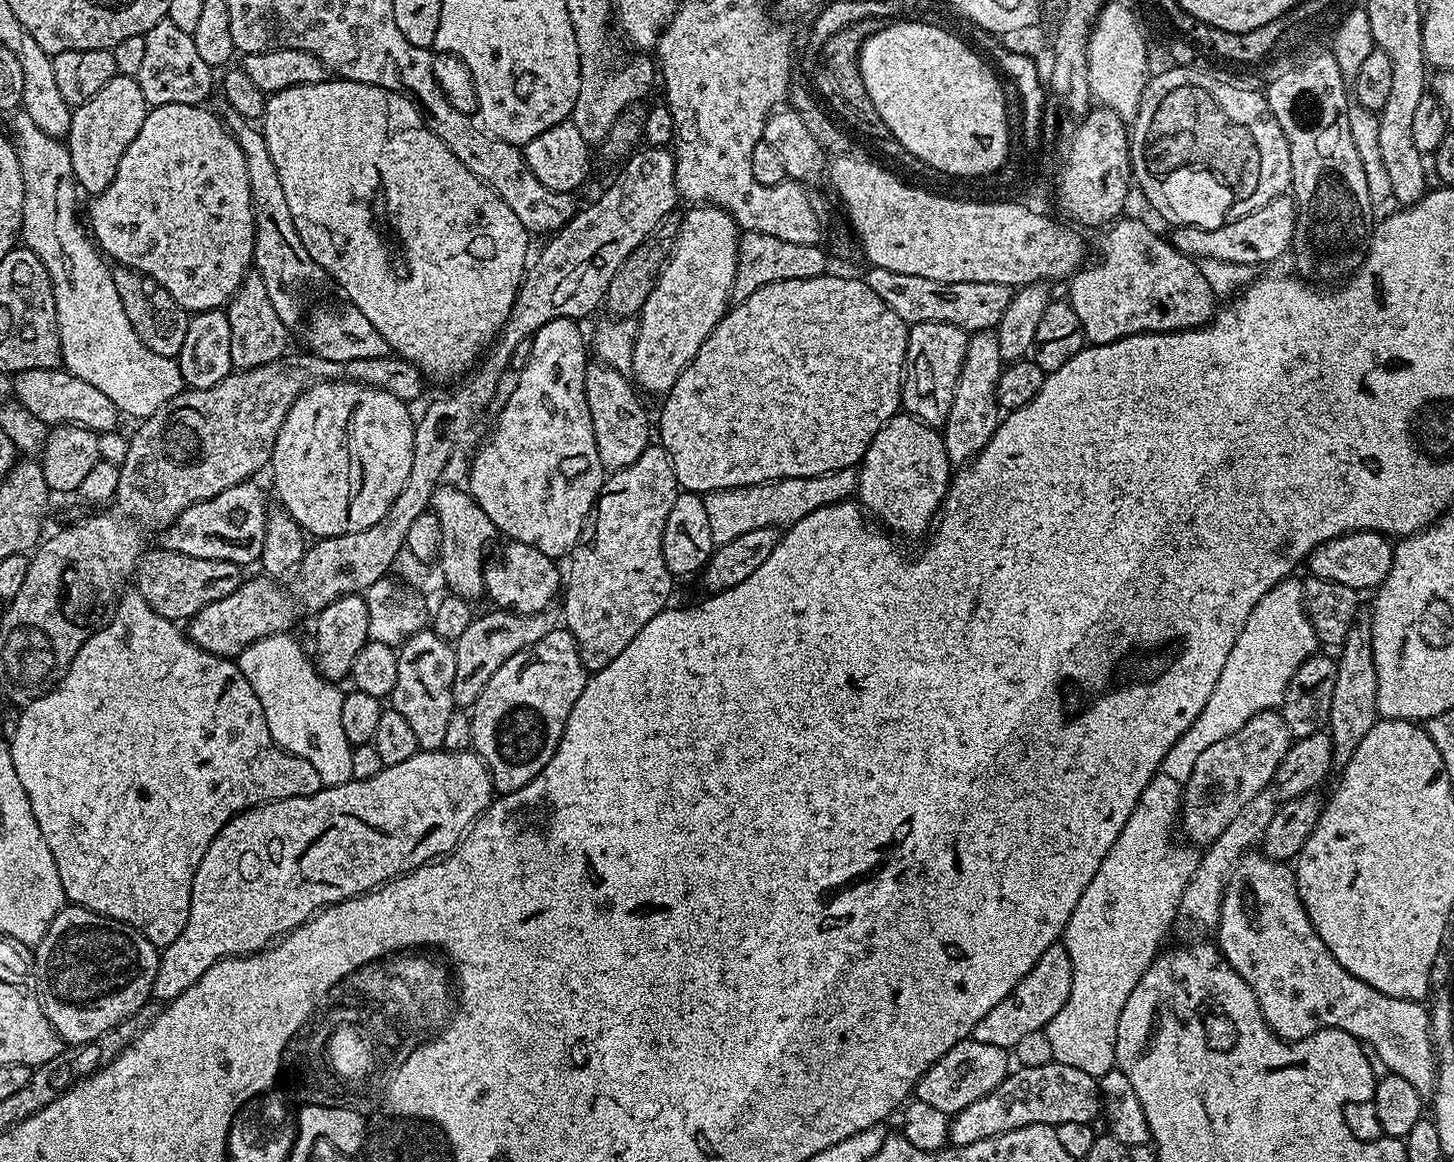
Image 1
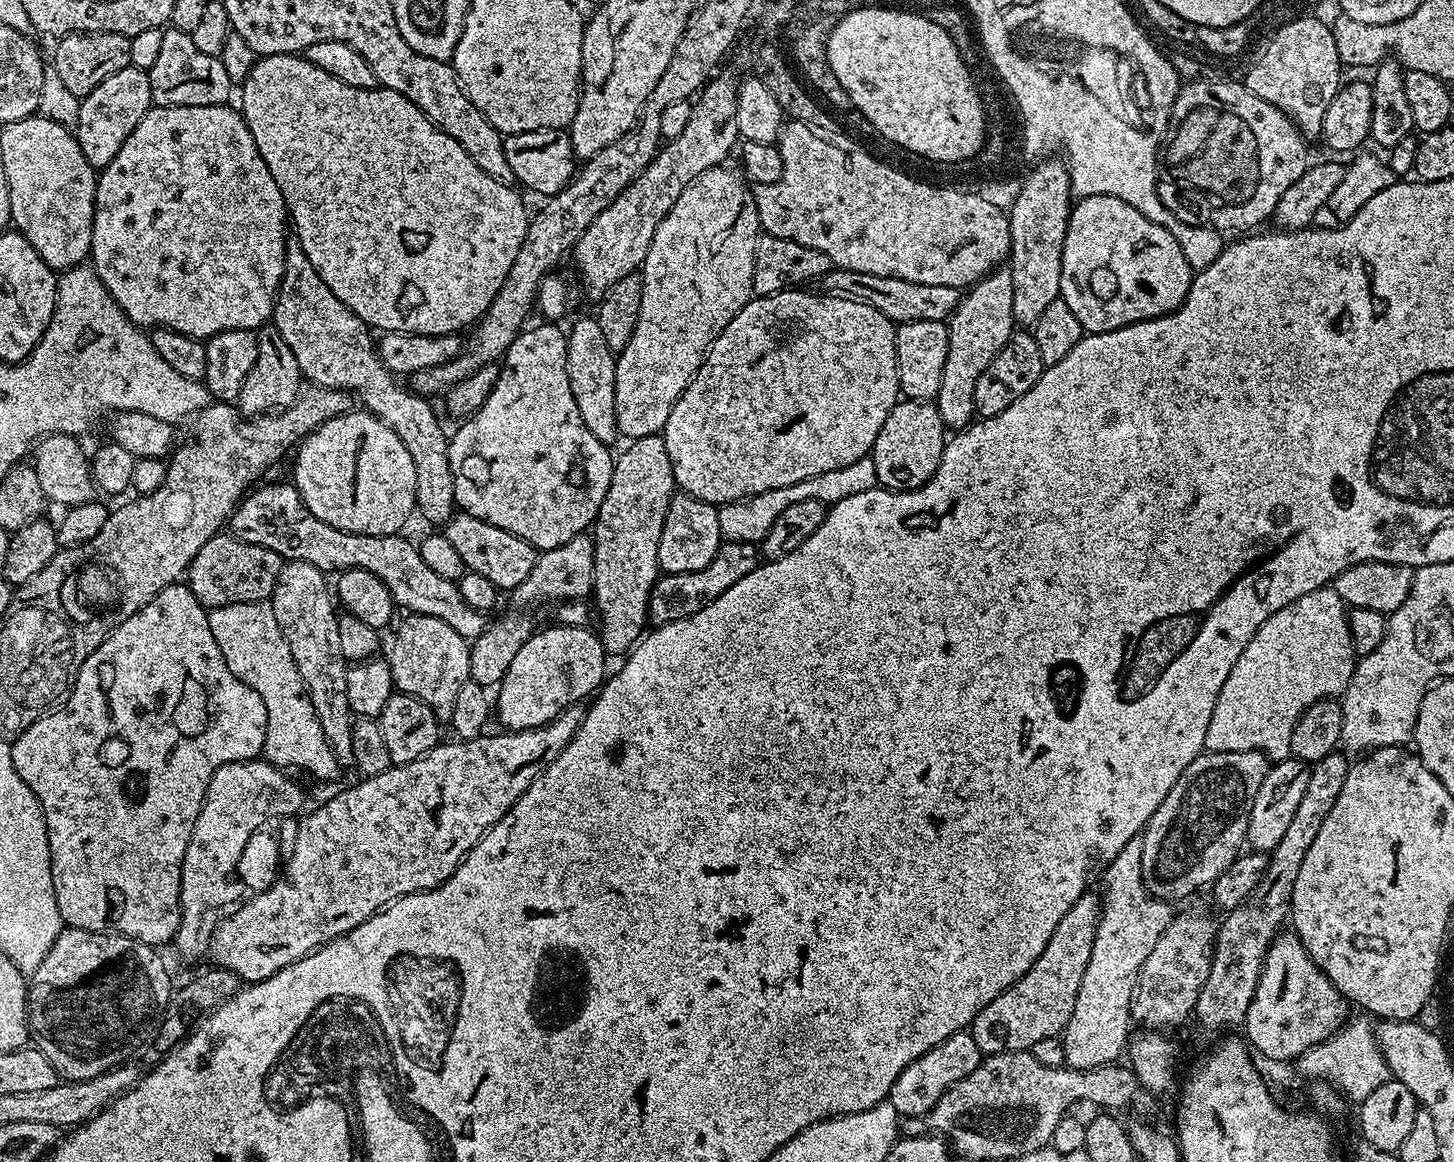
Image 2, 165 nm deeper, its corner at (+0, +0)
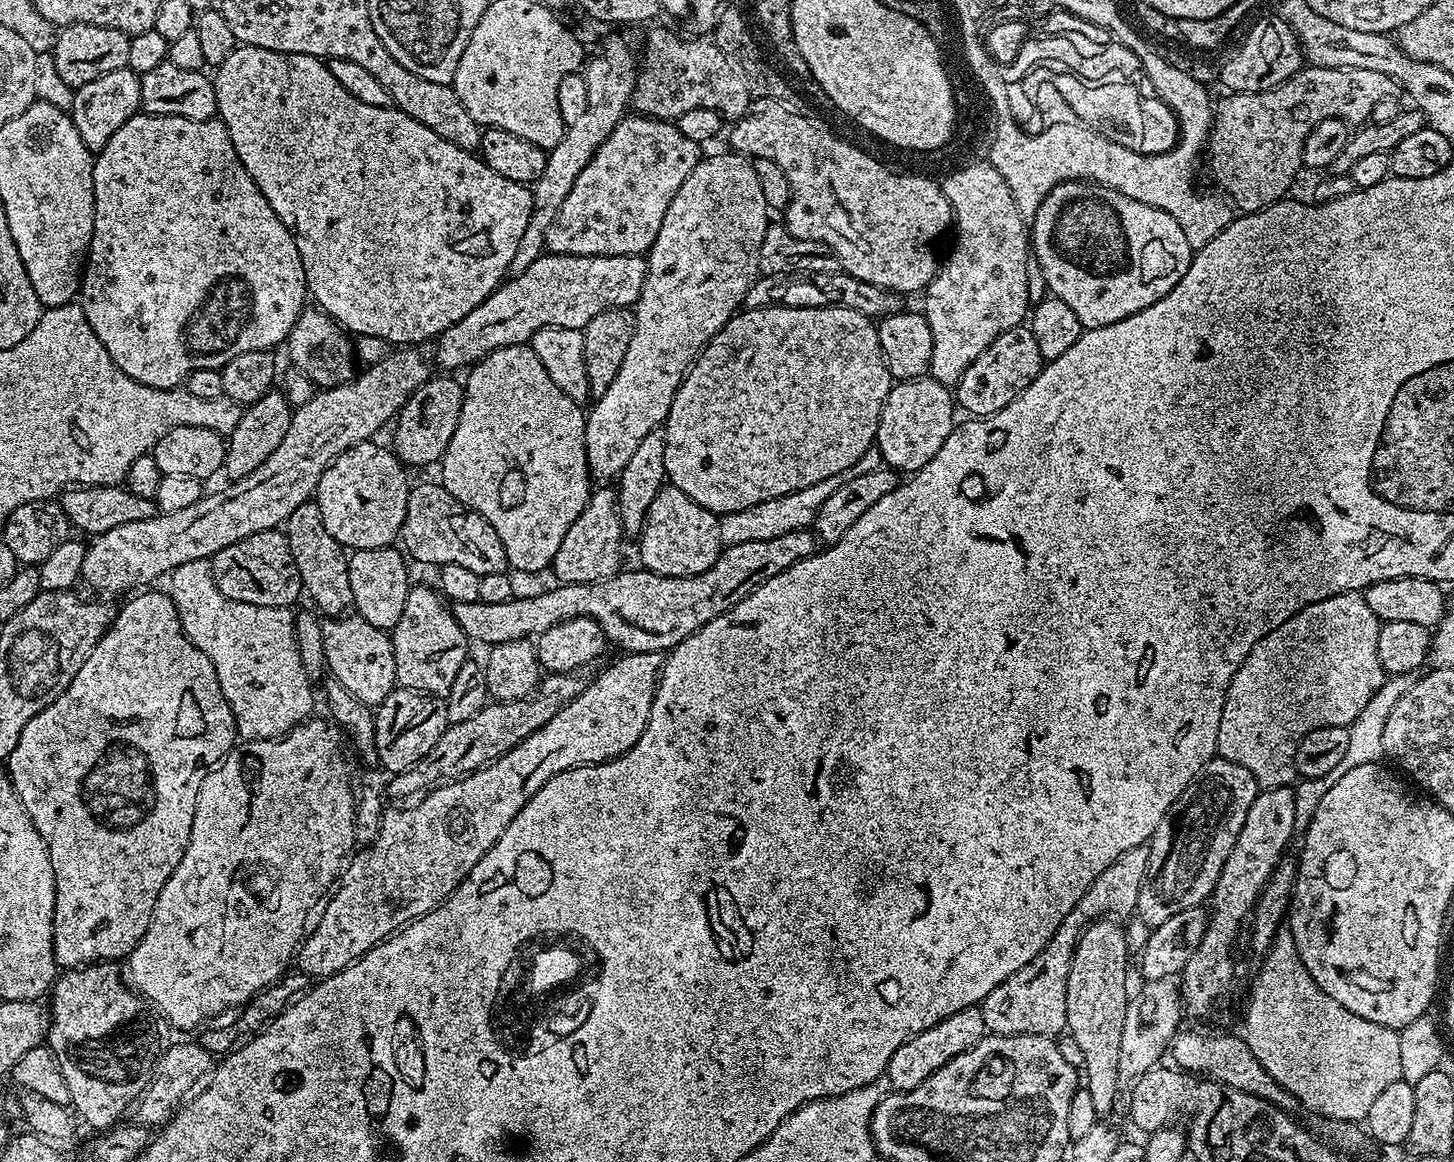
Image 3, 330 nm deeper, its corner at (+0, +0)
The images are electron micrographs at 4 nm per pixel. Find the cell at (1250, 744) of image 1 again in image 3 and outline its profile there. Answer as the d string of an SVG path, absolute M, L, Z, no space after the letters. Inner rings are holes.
M1213 758L1200 767L1196 777L1186 786L1186 790L1182 790L1170 810L1166 810L1162 822L1158 822L1158 830L1154 830L1151 840L1147 843L1146 874L1134 913L1139 923L1146 925L1149 930L1157 928L1162 926L1162 922L1166 922L1166 918L1174 918L1178 910L1203 905L1211 897L1212 887L1216 885L1218 874L1230 850L1234 850L1234 842L1242 830L1242 822L1246 822L1246 814L1257 791L1256 779L1249 774L1246 766L1238 766L1238 762Z

